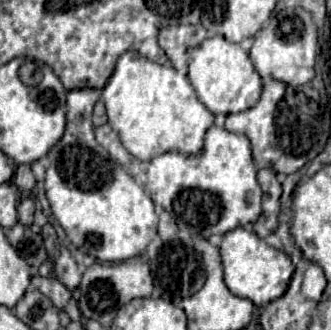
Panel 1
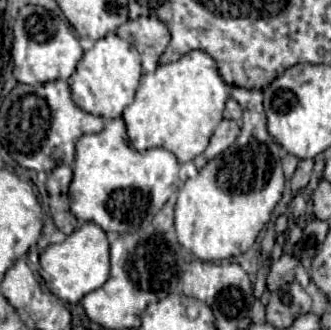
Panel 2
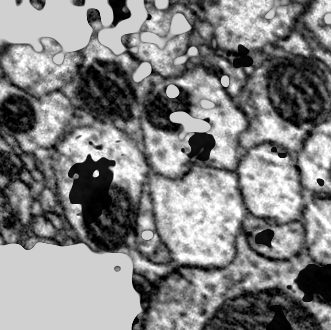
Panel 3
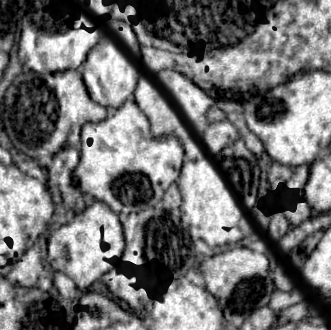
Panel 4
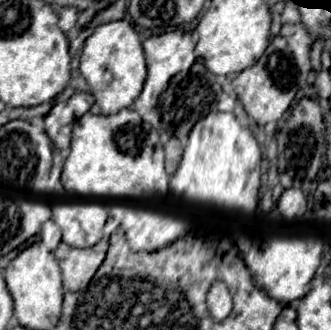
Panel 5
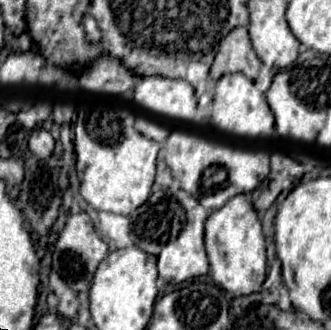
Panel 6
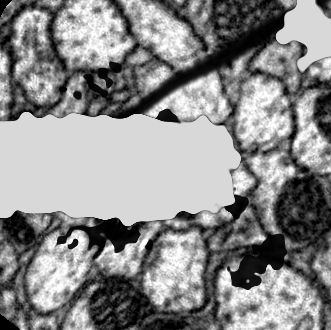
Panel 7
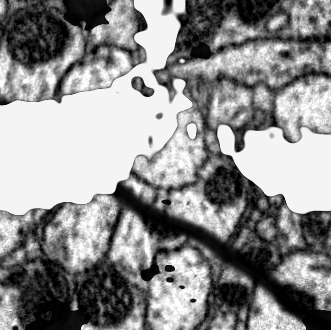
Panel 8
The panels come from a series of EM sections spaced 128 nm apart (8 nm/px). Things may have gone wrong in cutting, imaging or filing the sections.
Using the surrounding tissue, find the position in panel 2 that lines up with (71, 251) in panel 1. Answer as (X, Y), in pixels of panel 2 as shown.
(259, 251)

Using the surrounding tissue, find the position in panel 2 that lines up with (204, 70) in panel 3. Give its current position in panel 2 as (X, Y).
(71, 204)

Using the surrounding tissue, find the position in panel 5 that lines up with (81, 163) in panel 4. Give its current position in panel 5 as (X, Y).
(77, 137)

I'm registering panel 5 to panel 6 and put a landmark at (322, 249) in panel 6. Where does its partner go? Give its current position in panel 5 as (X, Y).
(25, 58)

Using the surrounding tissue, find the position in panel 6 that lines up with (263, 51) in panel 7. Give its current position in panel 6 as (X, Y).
(221, 52)

